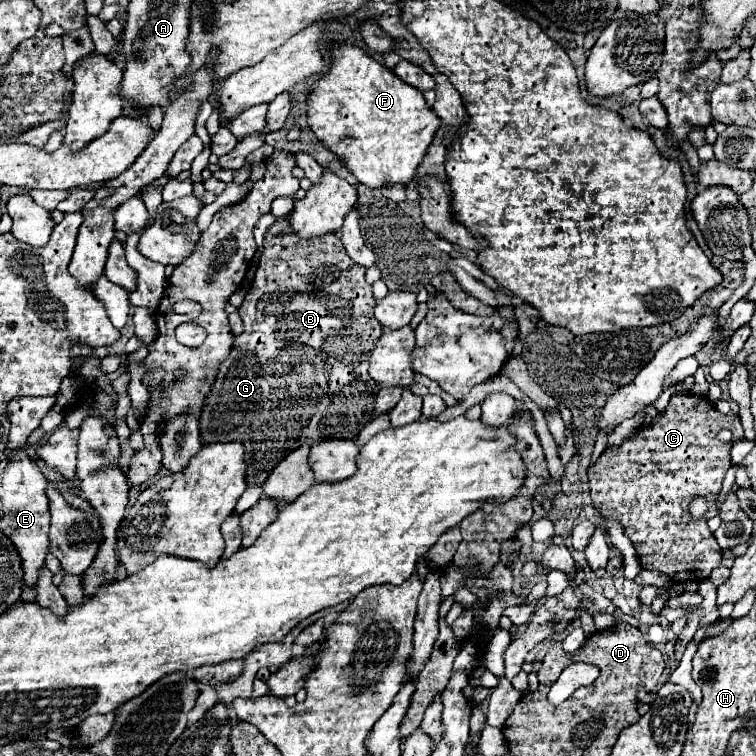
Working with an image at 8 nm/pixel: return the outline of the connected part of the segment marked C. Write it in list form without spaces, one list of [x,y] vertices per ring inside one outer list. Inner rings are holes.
[[[672,395],[666,411],[660,413],[652,425],[638,427],[632,437],[616,447],[608,447],[598,457],[598,461],[588,467],[588,485],[594,507],[602,513],[602,517],[616,519],[622,525],[624,535],[634,543],[638,561],[644,569],[662,571],[668,577],[692,573],[694,579],[678,581],[702,581],[710,577],[710,571],[714,567],[720,565],[722,549],[706,527],[706,521],[718,513],[718,507],[714,507],[714,499],[716,493],[722,489],[722,479],[726,471],[732,467],[732,443],[722,443],[716,439],[716,433],[720,429],[730,429],[734,439],[744,439],[740,417],[734,413],[722,415],[706,395]],[[696,497],[704,497],[708,501],[708,511],[698,519],[692,517],[688,509]]]

